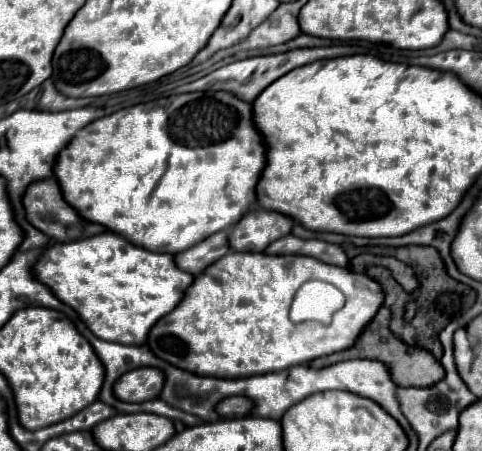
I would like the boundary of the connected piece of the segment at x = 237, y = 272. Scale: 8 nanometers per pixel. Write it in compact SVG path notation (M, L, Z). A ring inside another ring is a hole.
M233 252L225 254L221 262L213 262L209 270L203 270L193 278L193 286L185 290L185 298L181 298L181 306L171 310L161 318L153 330L149 332L147 346L157 354L157 358L193 374L205 374L215 378L243 378L255 374L267 374L291 368L295 364L305 364L313 358L327 356L339 350L345 350L355 344L361 328L369 324L369 320L377 314L383 304L383 290L369 276L353 274L347 268L329 266L315 258L307 256L267 256L267 254L249 254L249 252ZM307 280L323 280L333 284L345 294L345 306L333 316L331 326L319 326L319 332L303 332L303 326L295 326L289 320L289 306L299 290L299 286Z

